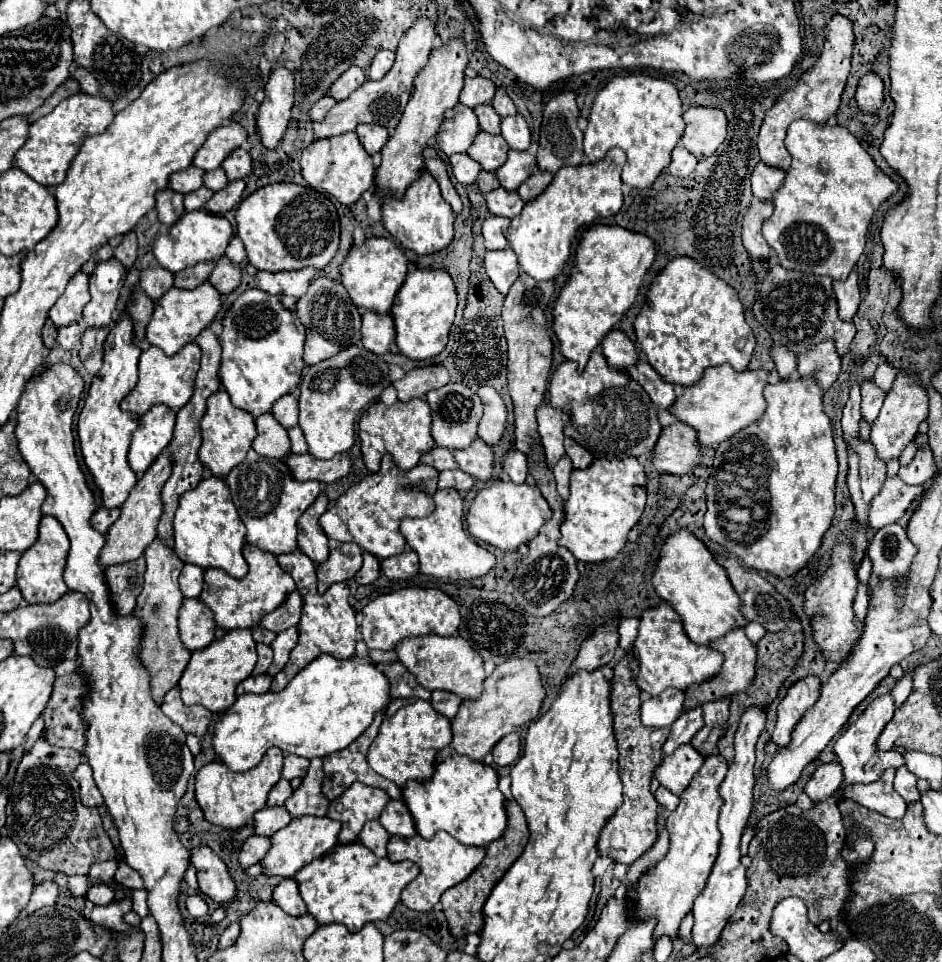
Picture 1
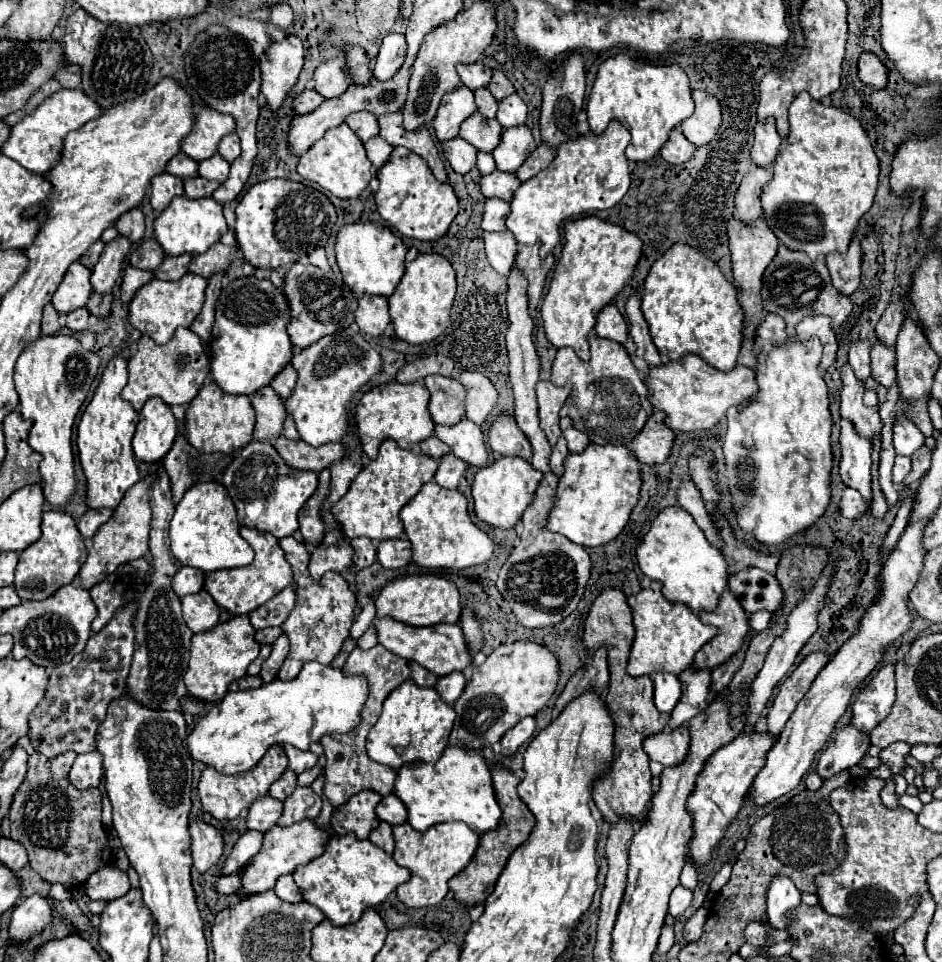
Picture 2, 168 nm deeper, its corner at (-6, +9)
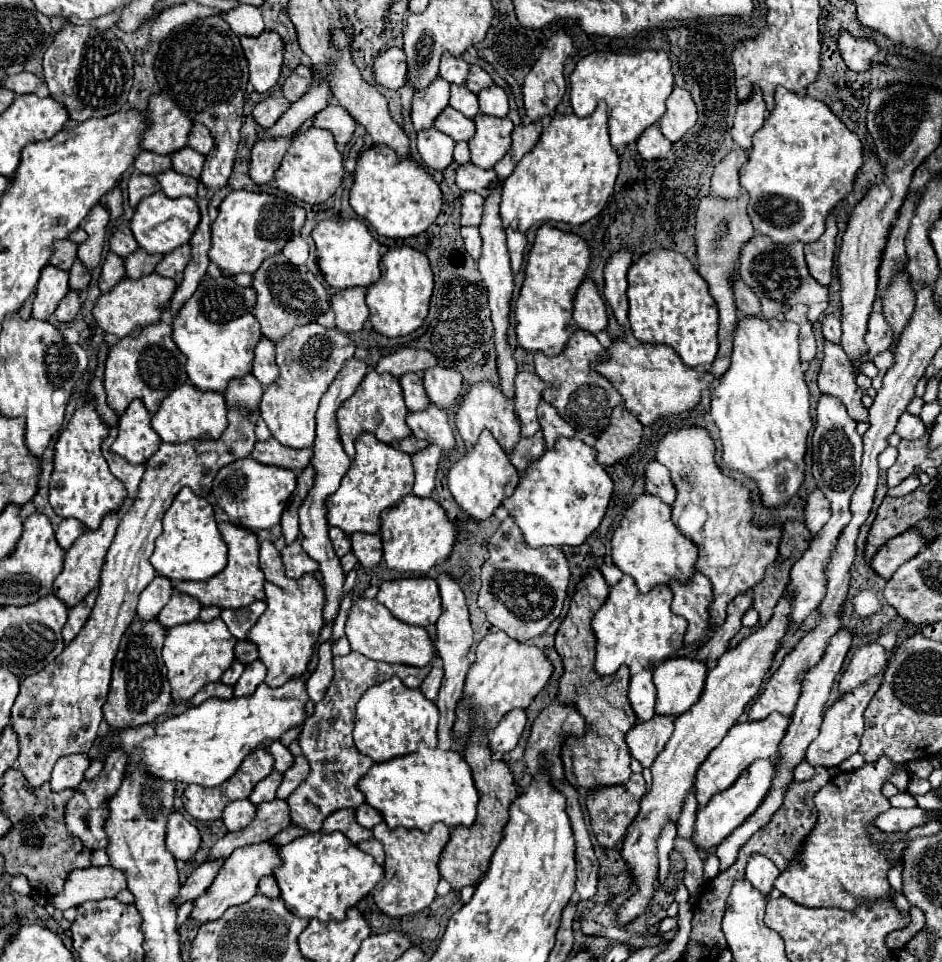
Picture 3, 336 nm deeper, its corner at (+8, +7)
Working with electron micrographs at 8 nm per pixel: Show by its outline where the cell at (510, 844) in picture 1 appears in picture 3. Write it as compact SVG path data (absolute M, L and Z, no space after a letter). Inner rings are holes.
M477 728L477 732L471 732L467 746L465 746L465 762L471 766L475 788L479 792L479 806L477 806L477 818L473 826L455 826L451 828L451 838L445 844L441 858L439 858L439 872L441 878L445 878L453 890L461 890L463 886L475 886L481 878L481 874L487 870L491 856L501 840L503 826L509 818L509 806L519 796L515 778L509 770L509 766L503 760L493 760L493 752L487 742L487 730Z

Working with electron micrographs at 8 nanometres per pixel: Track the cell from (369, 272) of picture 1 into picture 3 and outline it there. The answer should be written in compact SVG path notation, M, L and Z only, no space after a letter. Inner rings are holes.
M329 218L321 220L313 232L313 242L317 248L317 264L323 272L325 282L335 290L345 290L349 286L371 286L381 276L379 274L379 242L369 234L367 226L359 220Z

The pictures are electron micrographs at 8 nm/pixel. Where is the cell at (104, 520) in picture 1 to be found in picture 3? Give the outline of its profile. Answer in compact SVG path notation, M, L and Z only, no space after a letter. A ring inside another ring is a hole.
M67 518L67 520L61 520L61 524L57 526L55 538L57 538L57 544L59 544L63 550L67 550L67 548L71 548L71 544L73 544L83 532L85 532L85 530L81 528L81 524L77 524L77 520Z

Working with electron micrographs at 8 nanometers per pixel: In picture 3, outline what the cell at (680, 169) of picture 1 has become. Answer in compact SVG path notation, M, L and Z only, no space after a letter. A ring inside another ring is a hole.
M653 124L649 128L645 128L645 132L641 132L641 136L637 138L637 152L645 158L645 160L657 160L661 156L665 156L665 152L669 152L671 142L661 134L661 130Z

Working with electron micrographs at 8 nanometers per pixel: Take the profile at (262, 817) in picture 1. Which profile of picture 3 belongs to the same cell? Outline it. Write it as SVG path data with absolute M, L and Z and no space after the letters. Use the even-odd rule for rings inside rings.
M235 800L225 806L221 820L229 832L235 832L245 828L253 820L253 816L255 816L255 806L249 800Z

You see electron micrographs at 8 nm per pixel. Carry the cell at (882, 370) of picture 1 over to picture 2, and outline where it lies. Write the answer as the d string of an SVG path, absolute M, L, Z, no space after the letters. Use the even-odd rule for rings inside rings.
M891 302L877 324L877 340L881 340L887 346L895 346L895 342L897 342L897 334L899 334L901 324L903 324L903 312L901 310L903 308L899 308L897 302Z

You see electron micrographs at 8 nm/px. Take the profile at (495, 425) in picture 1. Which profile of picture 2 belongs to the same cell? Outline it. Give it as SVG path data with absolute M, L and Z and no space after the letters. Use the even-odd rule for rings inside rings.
M463 372L459 380L467 386L467 418L475 424L483 424L497 404L495 386L479 372Z

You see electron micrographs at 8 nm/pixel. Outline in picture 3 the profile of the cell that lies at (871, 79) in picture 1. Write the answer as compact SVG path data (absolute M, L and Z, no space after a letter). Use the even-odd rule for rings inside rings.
M841 30L837 44L839 44L839 52L845 64L857 72L867 70L873 62L873 56L879 52L873 38L855 38L847 30Z

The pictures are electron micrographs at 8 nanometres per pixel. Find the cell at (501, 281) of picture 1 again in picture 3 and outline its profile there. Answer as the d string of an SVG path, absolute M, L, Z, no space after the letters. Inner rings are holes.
M463 226L461 228L461 236L463 236L463 242L465 242L465 250L477 260L477 256L481 254L481 234L479 234L479 228Z

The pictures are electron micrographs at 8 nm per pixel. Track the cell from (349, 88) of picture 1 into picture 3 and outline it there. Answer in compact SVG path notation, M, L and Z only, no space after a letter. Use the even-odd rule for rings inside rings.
M297 66L291 76L285 80L281 92L283 96L293 102L293 100L299 100L303 94L305 94L305 88L309 88L309 80L311 80L311 68L307 66Z

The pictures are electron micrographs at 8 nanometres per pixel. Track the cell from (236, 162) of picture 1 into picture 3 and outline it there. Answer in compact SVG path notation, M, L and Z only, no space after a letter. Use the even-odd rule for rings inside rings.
M193 122L193 128L189 132L189 148L201 152L203 156L207 156L213 148L213 136L209 132L209 128L205 128L201 122Z

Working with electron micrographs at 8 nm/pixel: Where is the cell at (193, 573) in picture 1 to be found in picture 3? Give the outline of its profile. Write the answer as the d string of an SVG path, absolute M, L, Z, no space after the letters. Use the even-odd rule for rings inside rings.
M155 576L155 580L139 596L135 618L139 622L147 622L147 620L157 618L157 612L165 606L165 602L169 602L169 592L173 592L171 580Z

